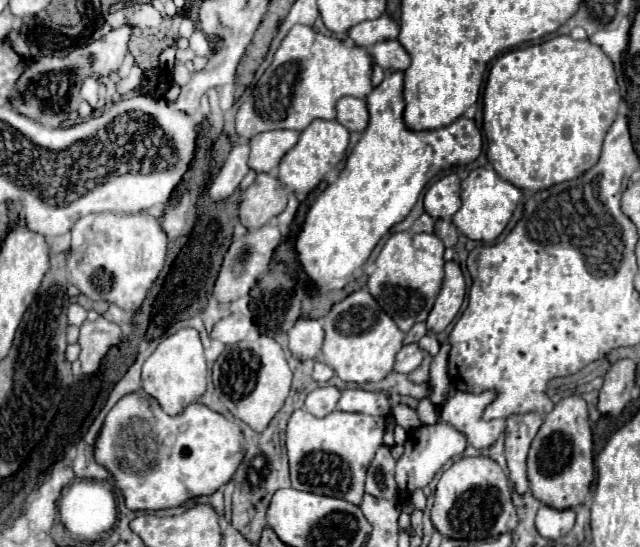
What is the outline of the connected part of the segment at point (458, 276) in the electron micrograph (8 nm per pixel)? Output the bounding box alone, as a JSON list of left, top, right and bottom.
[426,262,466,334]

